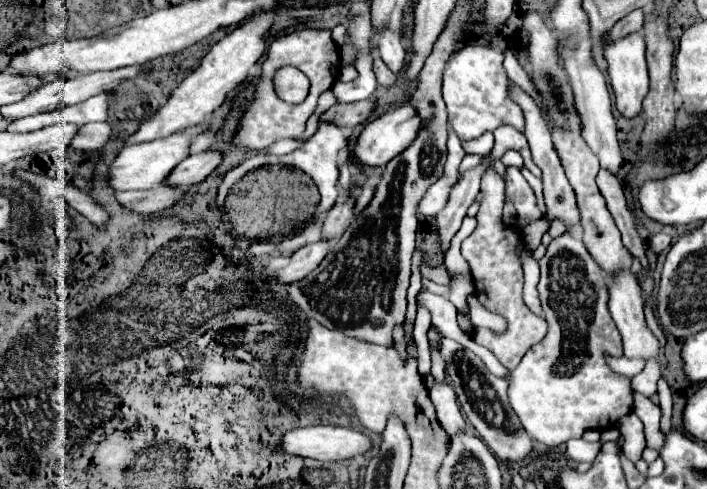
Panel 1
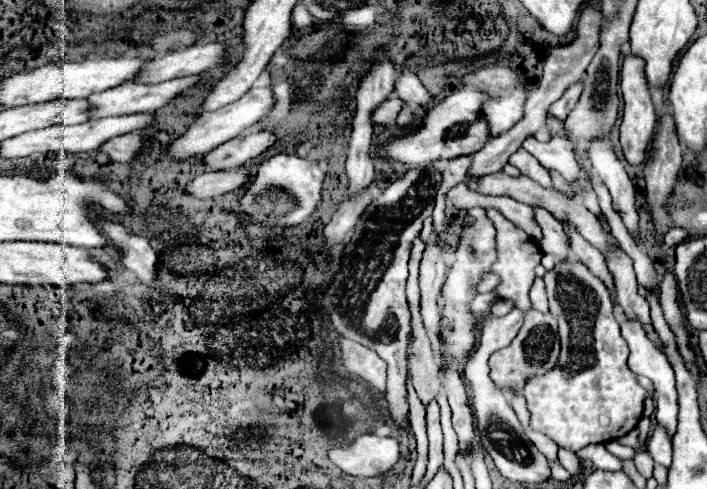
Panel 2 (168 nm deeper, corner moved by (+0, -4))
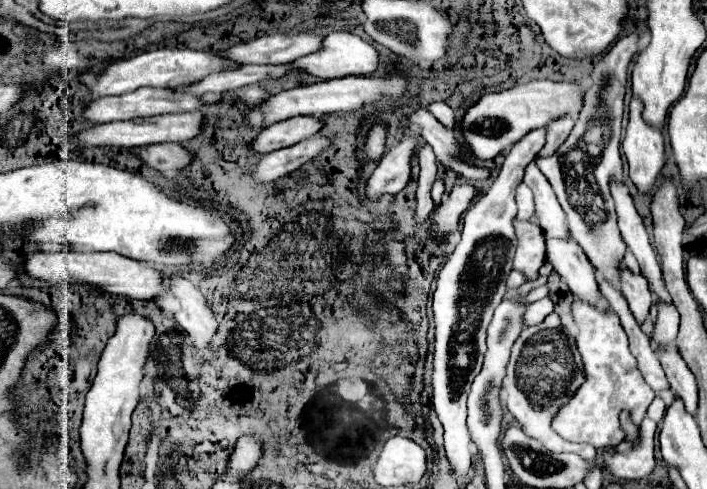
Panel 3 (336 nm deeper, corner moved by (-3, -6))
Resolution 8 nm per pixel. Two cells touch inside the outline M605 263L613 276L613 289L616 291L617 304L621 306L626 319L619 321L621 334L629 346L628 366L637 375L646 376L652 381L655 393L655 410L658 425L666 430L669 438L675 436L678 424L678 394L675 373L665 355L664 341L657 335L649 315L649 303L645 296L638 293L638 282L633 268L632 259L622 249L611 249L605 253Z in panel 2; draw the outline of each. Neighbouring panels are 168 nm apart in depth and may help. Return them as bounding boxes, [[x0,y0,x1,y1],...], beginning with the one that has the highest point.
[[605,249,665,353],[619,318,679,439]]

